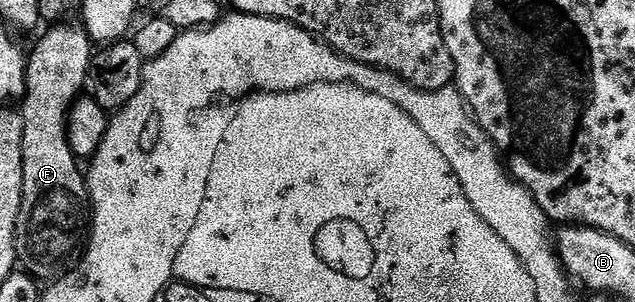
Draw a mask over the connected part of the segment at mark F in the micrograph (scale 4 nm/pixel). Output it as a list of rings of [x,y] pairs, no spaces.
[[[84,24],[57,25],[49,29],[41,37],[41,42],[27,53],[25,63],[25,95],[20,98],[19,112],[23,123],[23,195],[21,196],[21,215],[17,222],[17,260],[20,268],[28,273],[30,277],[41,283],[49,283],[58,277],[64,277],[80,262],[83,256],[83,246],[86,244],[91,228],[91,206],[89,204],[89,186],[86,174],[79,166],[79,159],[71,151],[69,146],[69,113],[73,110],[73,104],[82,96],[89,79],[89,67],[93,63],[95,52],[94,42],[89,40],[89,33],[85,30]]]

